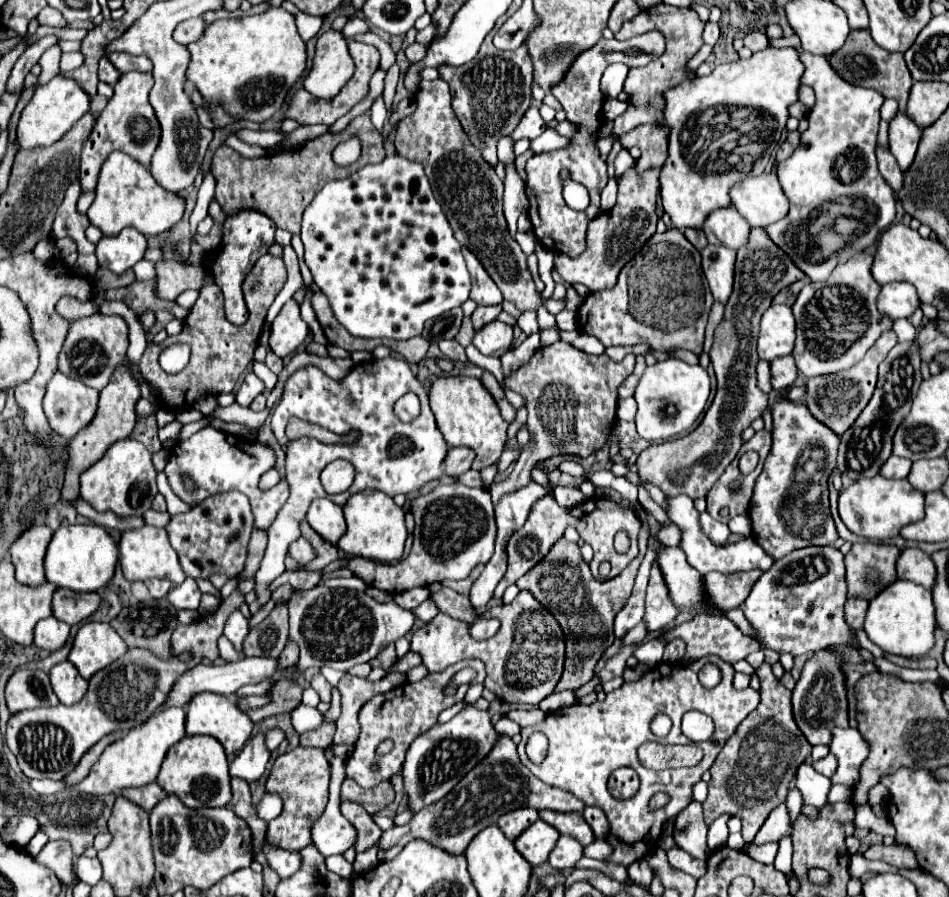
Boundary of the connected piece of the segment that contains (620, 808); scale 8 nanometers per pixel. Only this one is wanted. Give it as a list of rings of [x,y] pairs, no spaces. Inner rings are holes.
[[[708,656],[704,660],[698,660],[698,662],[690,664],[690,666],[668,666],[668,664],[666,666],[656,666],[654,670],[644,674],[642,680],[626,682],[622,688],[606,694],[604,702],[596,700],[590,706],[582,706],[582,704],[566,706],[566,708],[560,708],[556,712],[550,712],[538,724],[522,728],[522,742],[518,744],[520,762],[536,778],[540,778],[544,784],[558,786],[562,790],[568,790],[568,792],[576,794],[586,806],[602,808],[606,818],[608,818],[608,824],[610,824],[608,840],[612,838],[612,840],[622,842],[622,844],[610,844],[614,850],[606,860],[614,862],[614,864],[622,864],[622,866],[628,868],[636,860],[644,858],[646,852],[650,850],[650,848],[644,848],[644,850],[638,852],[636,848],[632,850],[630,846],[642,842],[650,834],[652,828],[660,830],[674,814],[678,814],[680,810],[684,810],[690,804],[692,786],[714,764],[716,756],[720,754],[722,746],[732,736],[732,732],[738,728],[738,724],[758,706],[758,700],[760,700],[758,692],[754,688],[736,690],[732,686],[732,678],[734,678],[734,668],[730,664],[724,664],[718,656],[716,658]],[[704,664],[716,664],[720,668],[720,672],[722,672],[720,684],[714,686],[712,690],[704,688],[700,684],[700,680],[698,680],[698,672],[702,670]],[[688,710],[700,710],[700,712],[709,715],[716,722],[716,730],[714,730],[710,740],[694,743],[704,750],[702,762],[692,767],[662,771],[644,768],[638,762],[638,754],[636,754],[640,744],[644,744],[644,742],[692,744],[680,730],[680,720]],[[656,714],[668,714],[672,718],[672,730],[664,738],[656,738],[650,732],[650,722],[652,722],[652,718]],[[534,730],[542,730],[550,740],[548,756],[544,758],[542,764],[532,764],[528,760],[528,756],[526,756],[526,752],[524,752],[526,740]],[[620,766],[628,766],[628,768],[636,770],[636,774],[640,776],[640,790],[630,800],[618,800],[606,788],[606,782],[608,782],[610,774]],[[656,792],[668,794],[670,800],[668,800],[668,804],[664,808],[652,810],[650,808],[650,798]]]

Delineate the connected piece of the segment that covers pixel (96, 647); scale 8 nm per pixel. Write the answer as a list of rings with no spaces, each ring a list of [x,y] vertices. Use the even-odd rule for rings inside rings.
[[[86,622],[78,630],[68,660],[78,668],[82,678],[94,676],[100,668],[120,658],[128,646],[106,622]]]

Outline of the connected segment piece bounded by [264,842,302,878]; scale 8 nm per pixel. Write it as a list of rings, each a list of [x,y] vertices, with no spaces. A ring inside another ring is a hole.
[[[268,842],[264,844],[264,852],[270,866],[280,874],[280,878],[290,878],[302,866],[302,856],[296,852],[280,852],[280,848],[268,848]]]

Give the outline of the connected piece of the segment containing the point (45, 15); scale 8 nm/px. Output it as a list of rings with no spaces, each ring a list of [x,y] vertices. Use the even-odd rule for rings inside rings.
[[[46,6],[38,16],[36,16],[40,26],[54,26],[54,28],[64,28],[66,20],[62,18],[62,14],[50,6]]]

